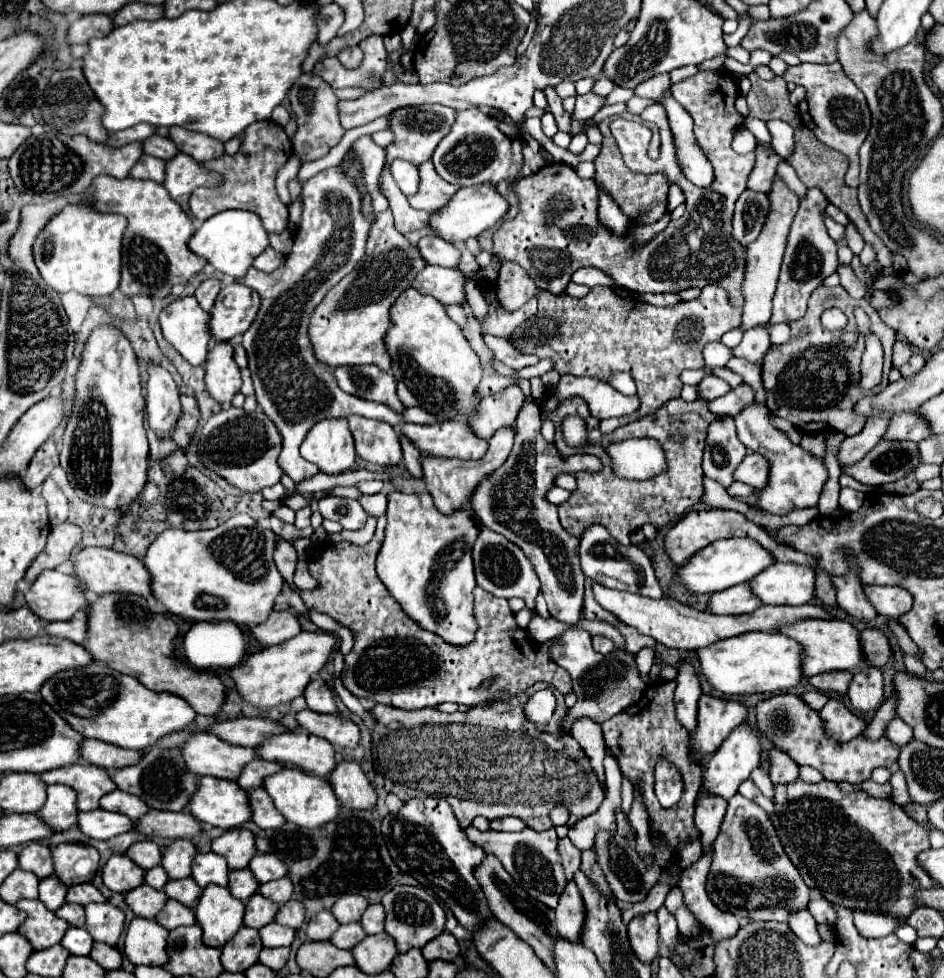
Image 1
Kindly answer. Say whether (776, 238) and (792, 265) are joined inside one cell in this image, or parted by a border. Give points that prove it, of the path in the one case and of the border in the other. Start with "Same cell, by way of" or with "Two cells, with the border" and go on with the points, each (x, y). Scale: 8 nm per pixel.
Two cells, with the border (770, 325), (775, 288), (779, 279), (790, 227), (796, 216), (799, 201)

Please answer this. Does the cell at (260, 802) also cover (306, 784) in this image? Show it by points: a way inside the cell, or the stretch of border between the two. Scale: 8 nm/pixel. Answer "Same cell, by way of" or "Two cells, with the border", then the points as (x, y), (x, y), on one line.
Two cells, with the border (262, 786), (270, 796), (270, 799), (272, 799), (276, 809), (278, 809), (287, 822)

